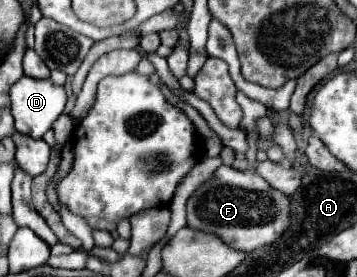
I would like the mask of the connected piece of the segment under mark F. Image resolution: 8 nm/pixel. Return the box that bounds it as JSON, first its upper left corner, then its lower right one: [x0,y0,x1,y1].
[187,165,291,251]

